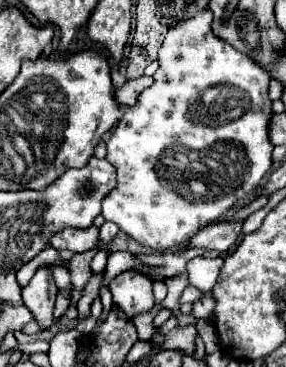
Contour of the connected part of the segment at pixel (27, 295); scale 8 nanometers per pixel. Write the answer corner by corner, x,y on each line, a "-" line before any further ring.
42,265
36,269
34,277
30,279
30,283
22,289
22,299
24,305
34,311
36,321
48,329
54,325
52,321
52,309
54,309
54,299
56,299
56,283
50,271
50,265

